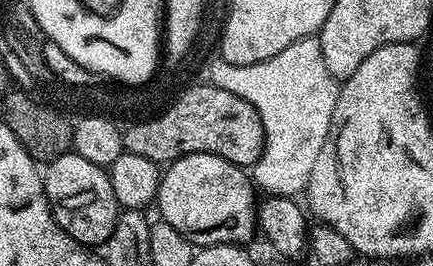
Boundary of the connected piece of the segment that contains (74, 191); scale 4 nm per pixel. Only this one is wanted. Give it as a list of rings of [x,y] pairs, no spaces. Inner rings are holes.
[[[71,151],[47,162],[45,169],[48,170],[43,170],[42,176],[46,199],[58,227],[85,247],[103,246],[104,241],[110,239],[118,216],[111,176],[101,166],[90,163],[90,159],[82,159],[82,155]]]

